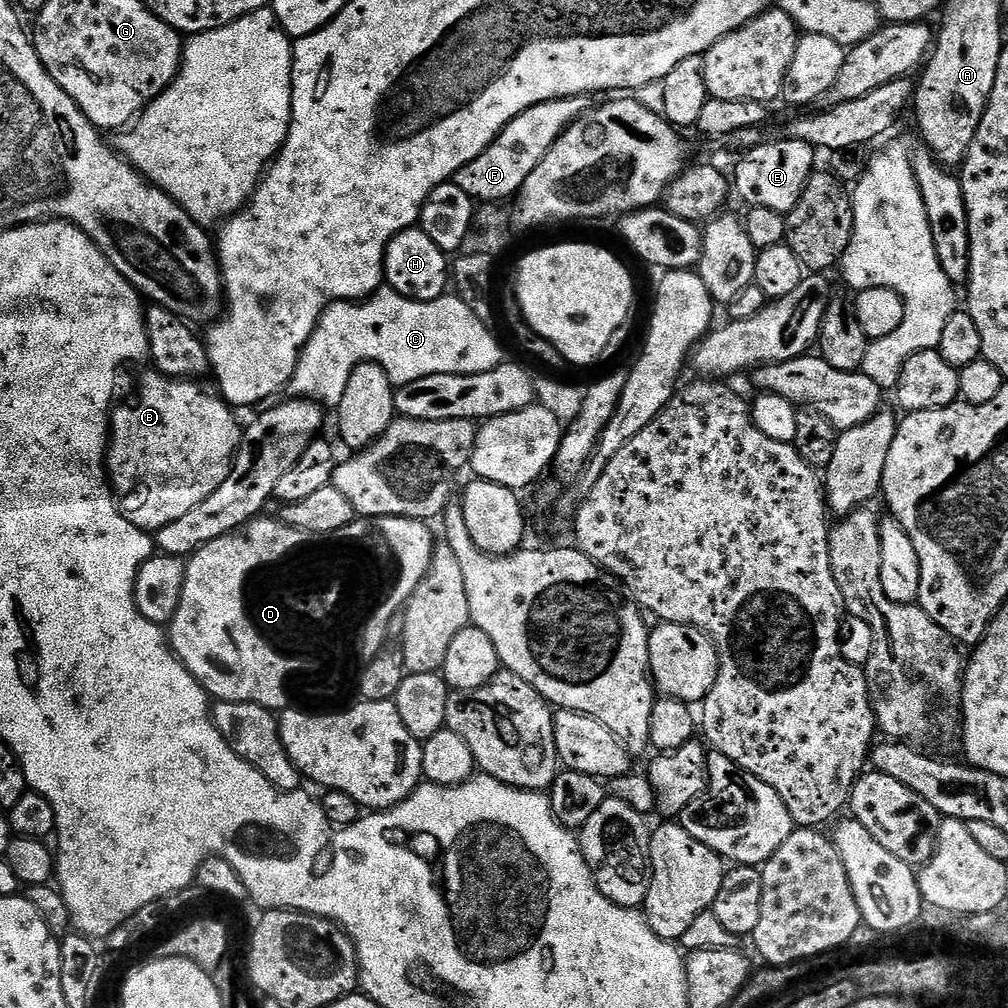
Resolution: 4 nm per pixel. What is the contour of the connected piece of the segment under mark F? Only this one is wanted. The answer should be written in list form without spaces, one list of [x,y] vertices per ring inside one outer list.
[[[567,96],[557,100],[547,100],[538,106],[530,106],[522,114],[515,116],[507,126],[496,136],[496,141],[474,162],[462,166],[454,177],[454,183],[462,186],[466,194],[474,202],[481,205],[494,204],[497,202],[511,201],[519,193],[520,188],[534,174],[534,166],[546,158],[550,146],[558,142],[560,135],[569,128],[571,124],[589,111],[590,102],[588,96]]]

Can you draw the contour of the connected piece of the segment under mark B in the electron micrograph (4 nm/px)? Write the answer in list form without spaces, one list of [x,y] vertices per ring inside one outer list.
[[[155,370],[147,371],[141,374],[140,381],[136,384],[136,393],[125,404],[117,403],[110,413],[108,451],[106,453],[106,476],[110,481],[110,487],[113,493],[118,497],[120,511],[123,512],[124,517],[144,532],[155,534],[159,532],[162,526],[170,526],[174,522],[178,522],[178,518],[183,518],[185,514],[190,514],[190,510],[194,510],[194,506],[198,506],[198,502],[206,502],[206,498],[210,498],[210,494],[214,494],[218,490],[218,486],[222,486],[222,482],[226,482],[226,478],[232,469],[232,462],[236,450],[240,447],[242,424],[236,421],[237,413],[233,411],[228,401],[217,395],[215,391],[212,391],[213,393],[207,392],[200,385],[203,383],[197,382],[192,378],[163,376],[161,372]]]

